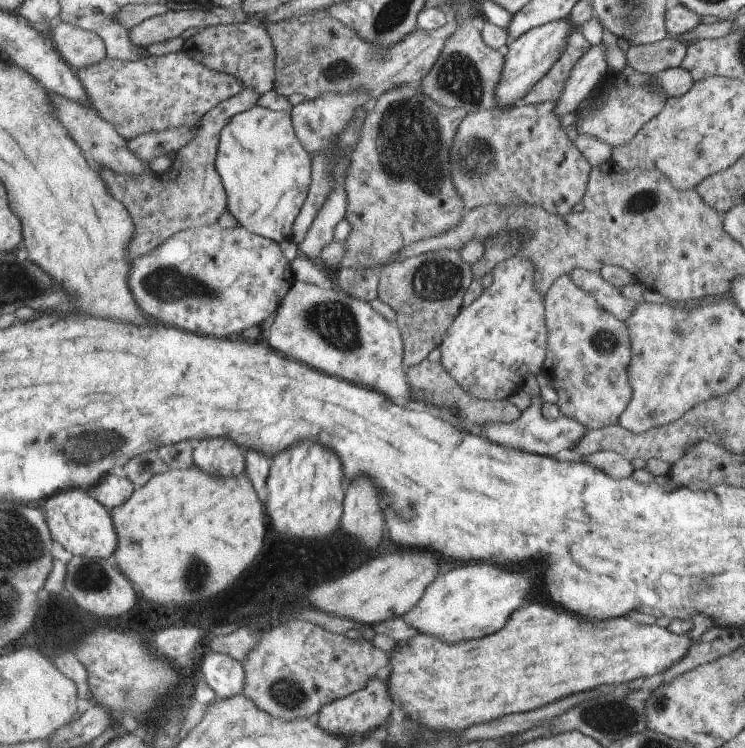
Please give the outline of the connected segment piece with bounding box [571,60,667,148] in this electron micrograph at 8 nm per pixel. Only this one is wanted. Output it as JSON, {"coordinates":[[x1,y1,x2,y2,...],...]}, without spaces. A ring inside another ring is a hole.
{"coordinates":[[627,60,625,68,617,74,605,74,595,90,589,94,587,100,579,104,579,108,573,112,575,120,571,126,577,128,579,136,593,136,601,142,609,144,611,148,627,144,643,124,647,124,653,116,657,116,667,102,667,94,659,88,655,88,655,80,651,74,639,74,633,70]]}

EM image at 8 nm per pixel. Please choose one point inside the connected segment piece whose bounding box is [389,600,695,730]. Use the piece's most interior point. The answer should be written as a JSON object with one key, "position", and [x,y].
{"position":[528,664]}

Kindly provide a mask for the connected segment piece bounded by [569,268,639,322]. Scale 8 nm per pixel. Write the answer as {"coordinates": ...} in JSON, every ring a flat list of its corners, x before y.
{"coordinates":[[571,270,569,272,571,282,575,286,579,286,581,290,589,292,591,296,595,296,595,300,599,302,601,308,605,308,609,314,613,314,615,318,619,318,621,322,627,320,627,316,635,310,635,302,639,300,627,300,621,296,619,288,609,286,603,282,599,272,587,272,587,270]]}

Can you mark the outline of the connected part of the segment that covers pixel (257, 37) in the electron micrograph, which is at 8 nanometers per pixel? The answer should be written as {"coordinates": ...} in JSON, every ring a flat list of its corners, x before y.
{"coordinates":[[233,22,211,26,199,32,195,38,187,42,185,52,189,52,197,62,207,64,211,70,231,74,243,82,243,88,255,88,263,94,271,92,275,86,275,72,277,72,277,48,275,40,269,30,265,30,257,22]]}

